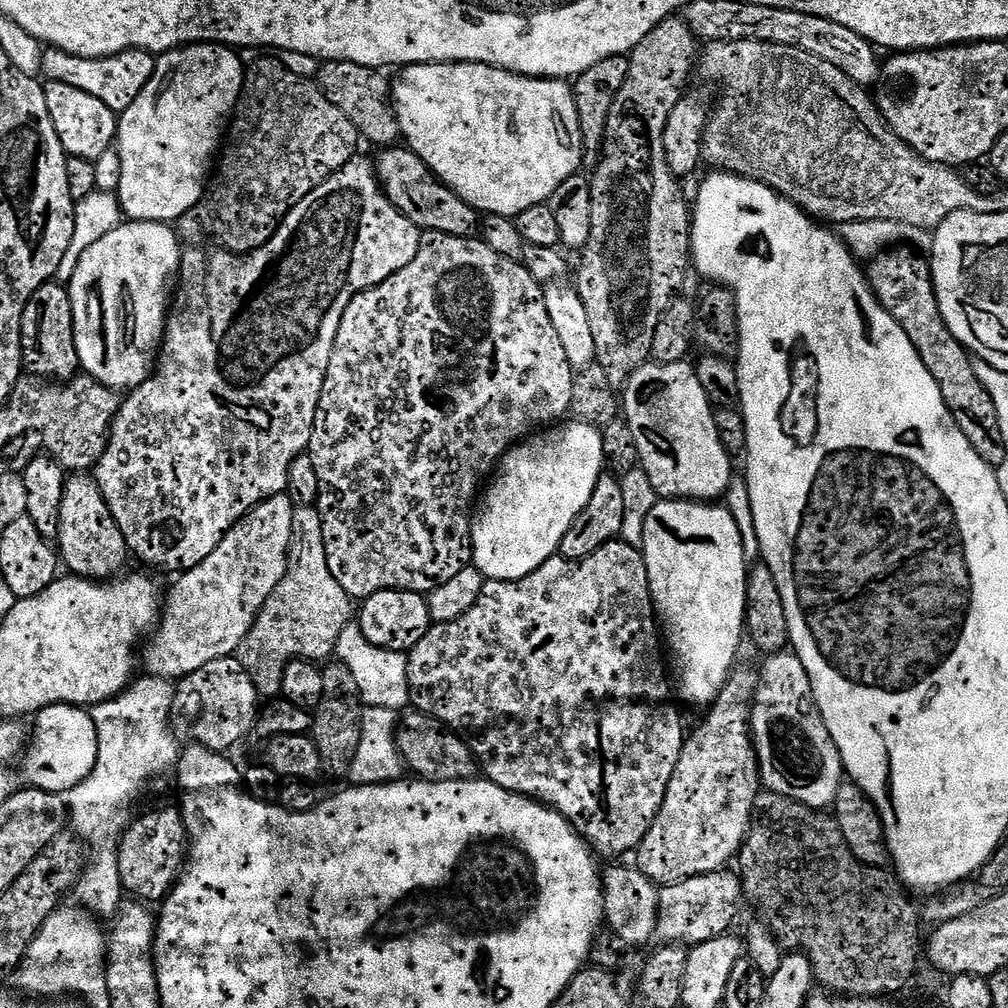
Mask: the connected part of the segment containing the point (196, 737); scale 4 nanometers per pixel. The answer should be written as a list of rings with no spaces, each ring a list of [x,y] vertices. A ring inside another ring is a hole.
[[[235,655],[220,657],[206,663],[200,670],[185,676],[176,684],[180,700],[174,698],[173,713],[188,716],[191,739],[213,750],[228,750],[228,740],[240,741],[244,728],[254,728],[262,706],[252,706],[254,698],[261,698],[250,674],[236,660]]]

